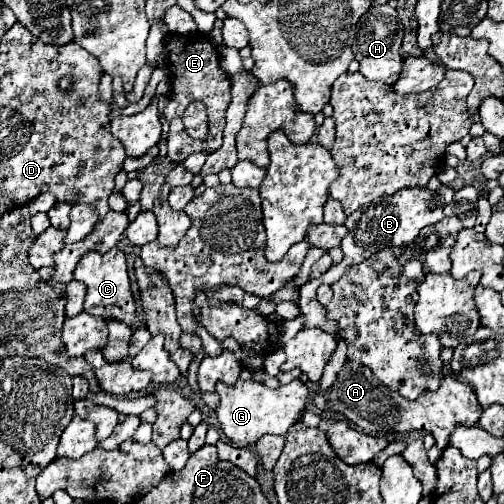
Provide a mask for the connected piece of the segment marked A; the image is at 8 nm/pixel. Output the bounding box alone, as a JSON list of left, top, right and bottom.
[327,359,481,449]

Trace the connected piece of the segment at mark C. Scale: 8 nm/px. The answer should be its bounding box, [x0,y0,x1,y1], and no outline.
[73,247,135,325]

